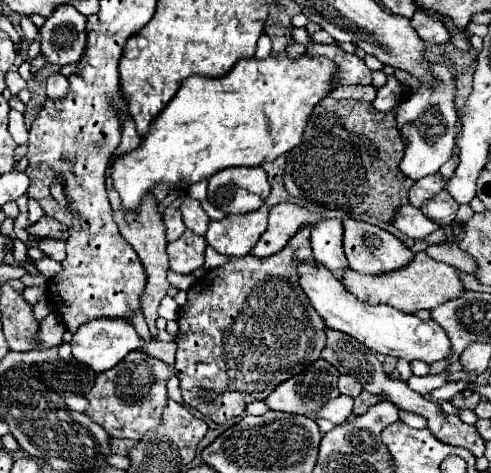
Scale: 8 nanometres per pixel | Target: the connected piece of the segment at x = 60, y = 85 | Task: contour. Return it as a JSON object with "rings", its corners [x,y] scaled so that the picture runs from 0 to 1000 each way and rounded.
{"rings":[[[106,154],[94,171],[94,205],[114,214],[114,209],[130,209],[138,197],[138,167],[122,154]]]}

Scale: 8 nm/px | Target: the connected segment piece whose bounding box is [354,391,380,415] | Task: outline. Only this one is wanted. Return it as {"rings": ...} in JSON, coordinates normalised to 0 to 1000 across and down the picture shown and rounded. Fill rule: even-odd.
{"rings":[[[737,827],[737,831],[721,844],[721,873],[725,873],[725,877],[737,877],[737,873],[749,869],[754,856],[762,856],[762,852],[770,852],[770,848],[774,848],[774,839],[762,839],[762,835]]]}

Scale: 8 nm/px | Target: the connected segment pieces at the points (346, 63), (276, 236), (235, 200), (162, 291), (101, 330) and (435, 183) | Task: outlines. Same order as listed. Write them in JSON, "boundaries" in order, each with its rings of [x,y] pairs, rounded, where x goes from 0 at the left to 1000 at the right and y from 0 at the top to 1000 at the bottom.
{"boundaries":[[[[631,91],[623,95],[623,121],[668,121],[684,137],[684,159],[680,159],[684,175],[697,175],[697,180],[754,180],[758,175],[754,146],[745,142],[745,133],[721,112],[701,108],[697,99]]],[[[599,429],[558,433],[546,455],[546,480],[530,497],[530,505],[517,518],[517,526],[509,531],[509,539],[546,543],[554,535],[566,535],[615,476],[623,476],[623,471],[640,476],[652,463],[656,463],[652,452],[635,450],[621,438]]],[[[464,353],[424,383],[424,425],[460,455],[525,442],[546,412],[550,391],[534,353]]],[[[305,408],[305,416],[297,416],[297,425],[289,425],[289,442],[281,442],[281,450],[257,450],[248,442],[244,429],[228,429],[228,446],[232,446],[232,467],[244,484],[244,497],[269,518],[269,526],[281,535],[297,577],[301,577],[301,598],[297,598],[297,615],[289,619],[289,662],[293,674],[310,700],[310,708],[318,712],[318,687],[314,679],[322,674],[322,645],[326,632],[338,624],[342,615],[342,594],[338,594],[338,577],[342,577],[342,539],[338,539],[338,480],[330,467],[330,455],[322,450],[322,433],[314,425],[314,412]]],[[[200,674],[167,687],[151,712],[147,712],[147,751],[155,763],[175,767],[196,789],[228,780],[236,767],[244,767],[265,742],[289,734],[289,717],[281,712],[277,696],[261,674]]],[[[892,366],[864,374],[864,378],[851,378],[843,387],[843,395],[835,400],[835,433],[855,438],[864,425],[884,416],[900,400],[904,400],[904,391],[900,391],[900,374],[892,374]]]]}

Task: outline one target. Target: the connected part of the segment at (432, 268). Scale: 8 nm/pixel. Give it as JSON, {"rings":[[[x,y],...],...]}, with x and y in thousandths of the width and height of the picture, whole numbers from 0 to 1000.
{"rings":[[[864,531],[847,535],[843,548],[831,560],[823,560],[819,569],[807,569],[794,577],[737,581],[737,577],[725,577],[721,569],[701,569],[697,594],[701,594],[705,611],[713,611],[737,636],[786,641],[823,662],[843,662],[851,653],[880,653],[888,645],[900,645],[900,636],[933,628],[933,619],[945,615],[933,581],[929,581],[929,569],[908,556],[884,552]]]}

